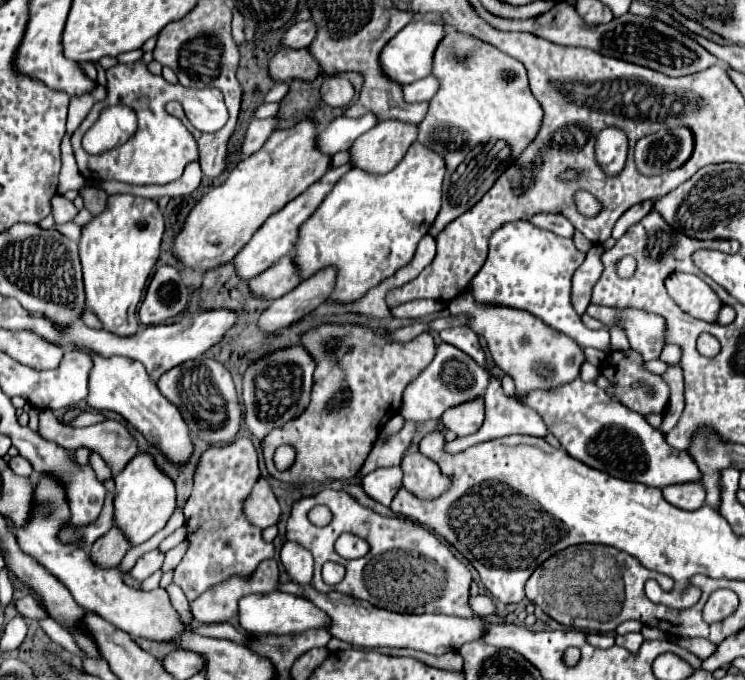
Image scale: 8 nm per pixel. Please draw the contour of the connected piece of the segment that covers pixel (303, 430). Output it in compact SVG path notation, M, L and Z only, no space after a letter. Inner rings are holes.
M322 323L300 335L302 347L312 355L316 363L312 399L306 411L298 419L274 429L264 439L262 443L264 461L272 477L286 483L310 483L310 481L324 481L324 479L352 479L356 475L356 471L362 467L364 459L368 457L380 429L386 425L388 419L398 415L402 405L402 391L412 379L416 379L418 371L422 371L434 359L434 353L436 353L434 337L428 331L420 333L418 337L406 343L386 339L386 335L388 335L388 329L384 327L372 329L358 323L346 323L346 325ZM280 445L290 445L296 449L296 459L292 467L286 471L278 471L272 461L274 451Z

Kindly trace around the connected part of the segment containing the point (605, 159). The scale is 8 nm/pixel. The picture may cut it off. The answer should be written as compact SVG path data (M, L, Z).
M610 127L598 135L596 159L608 175L618 175L622 171L624 161L626 161L626 153L628 153L628 141L620 129Z

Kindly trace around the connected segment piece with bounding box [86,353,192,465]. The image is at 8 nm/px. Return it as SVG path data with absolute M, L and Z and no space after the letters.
M94 355L94 367L90 371L90 393L86 403L98 411L116 411L130 425L134 425L146 439L156 445L162 453L170 457L170 461L182 465L192 455L192 441L188 427L180 415L180 411L158 391L156 383L148 377L142 363L126 357L100 357Z

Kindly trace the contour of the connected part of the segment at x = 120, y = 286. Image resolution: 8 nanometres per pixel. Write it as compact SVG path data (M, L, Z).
M110 195L106 211L84 225L78 245L86 305L94 311L106 331L116 335L134 335L140 329L136 311L148 275L158 261L162 235L164 217L156 201L134 195Z

